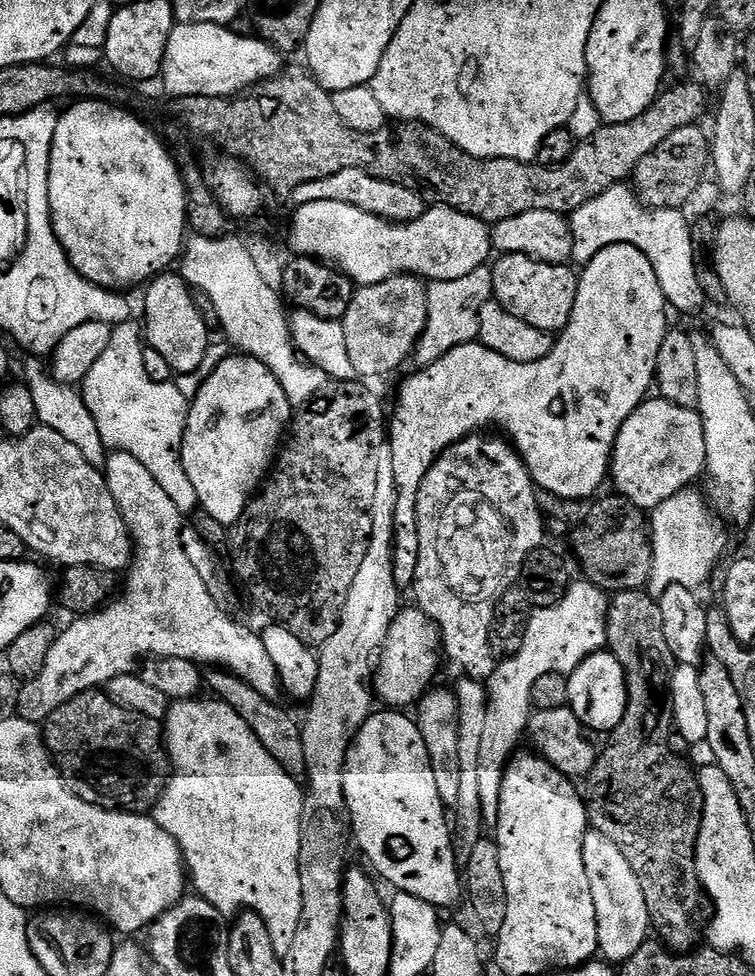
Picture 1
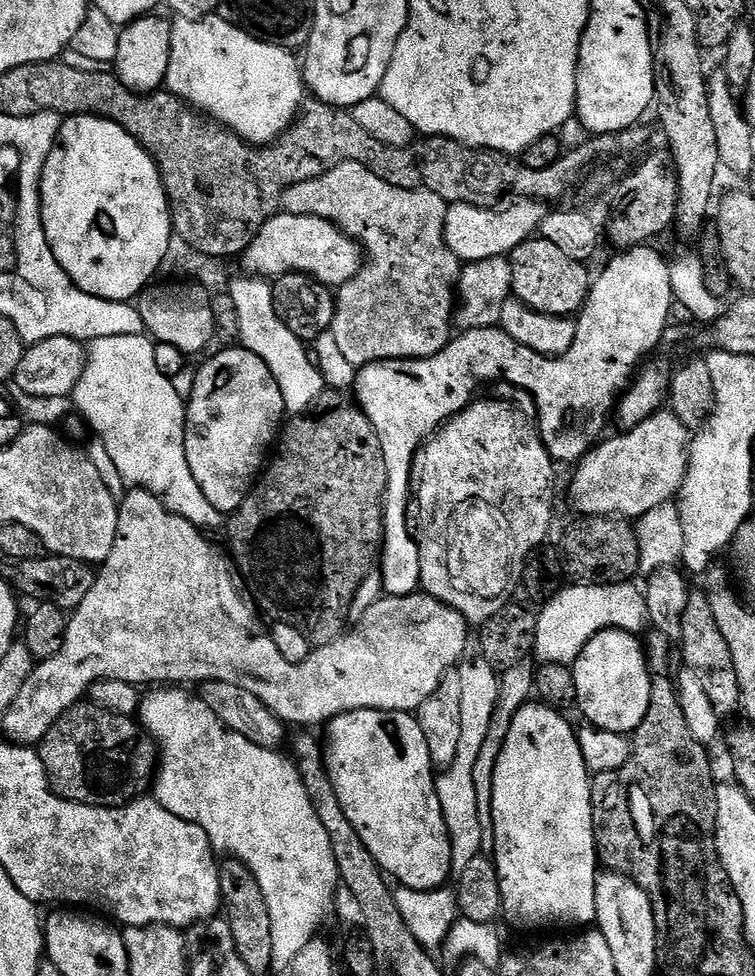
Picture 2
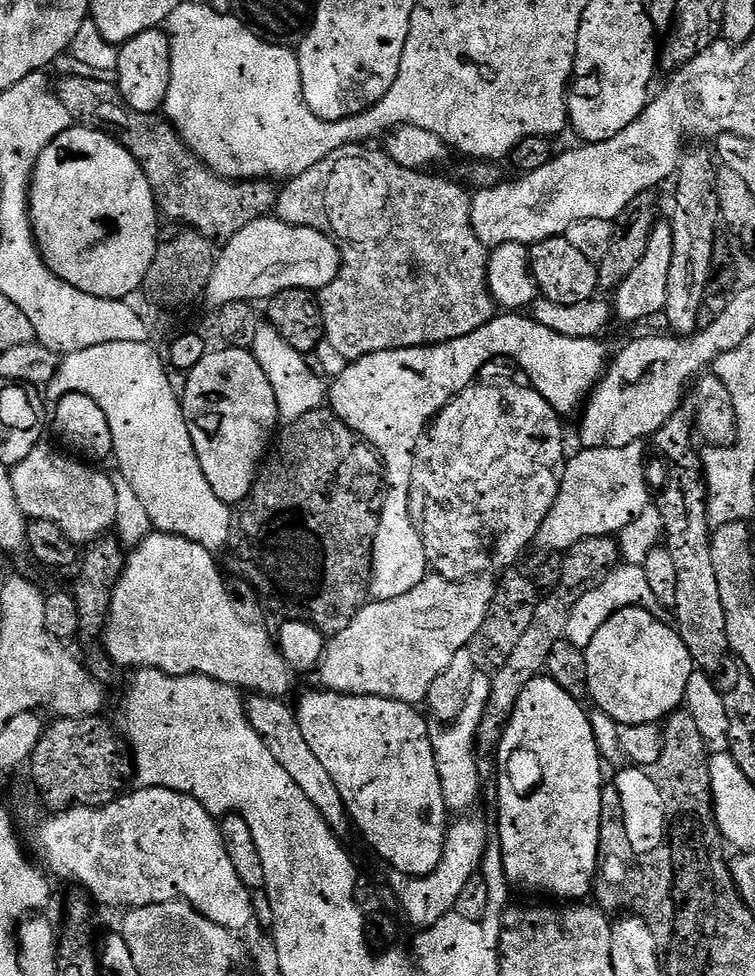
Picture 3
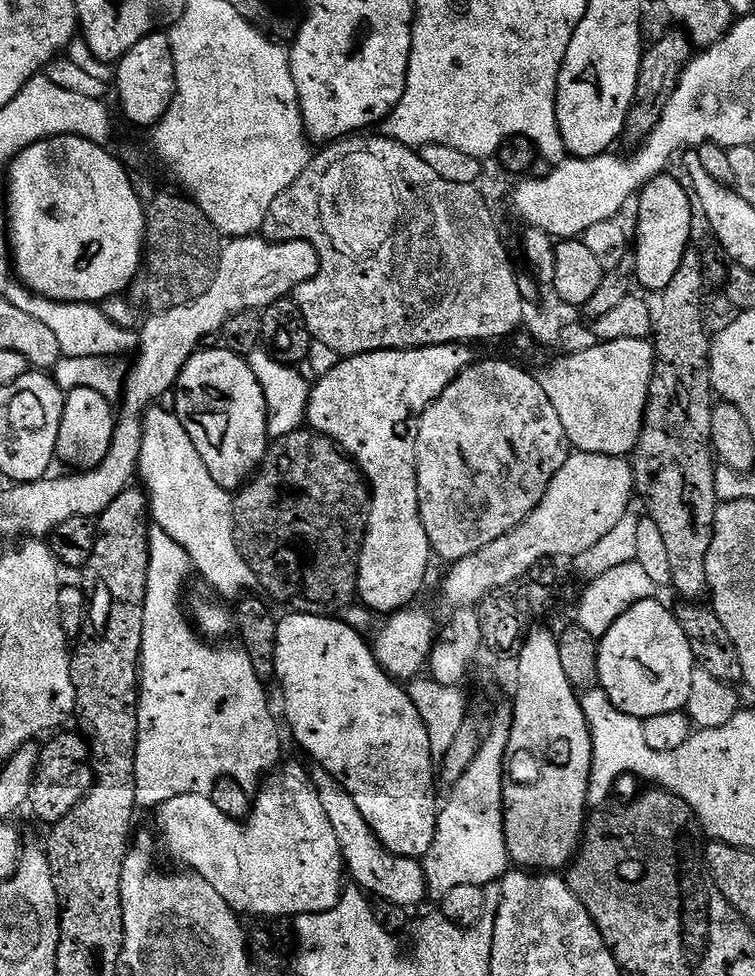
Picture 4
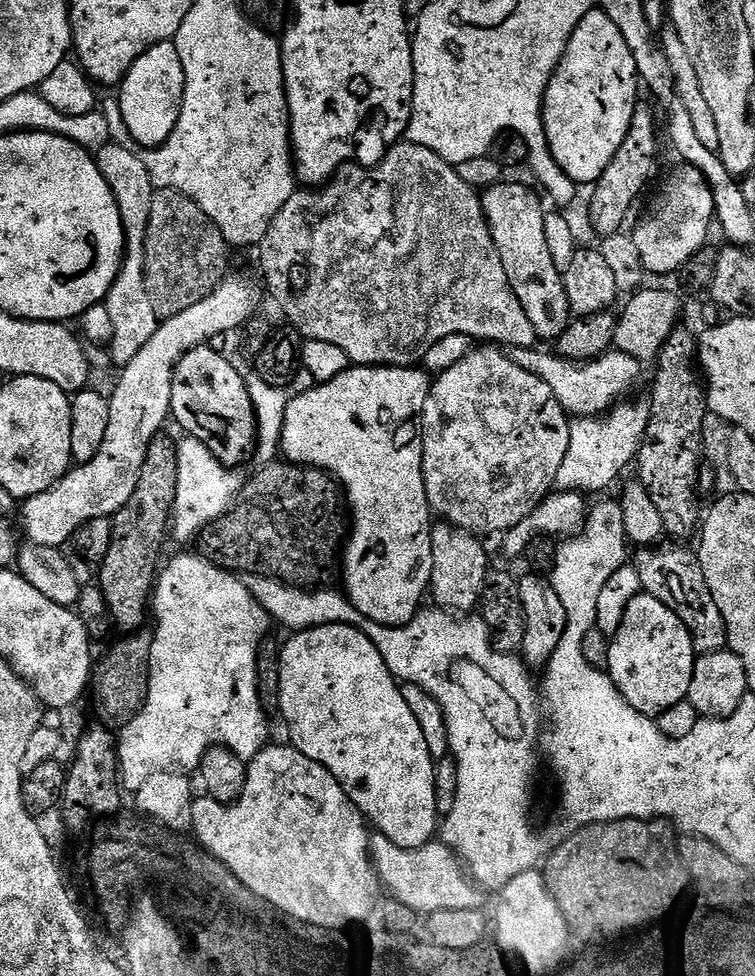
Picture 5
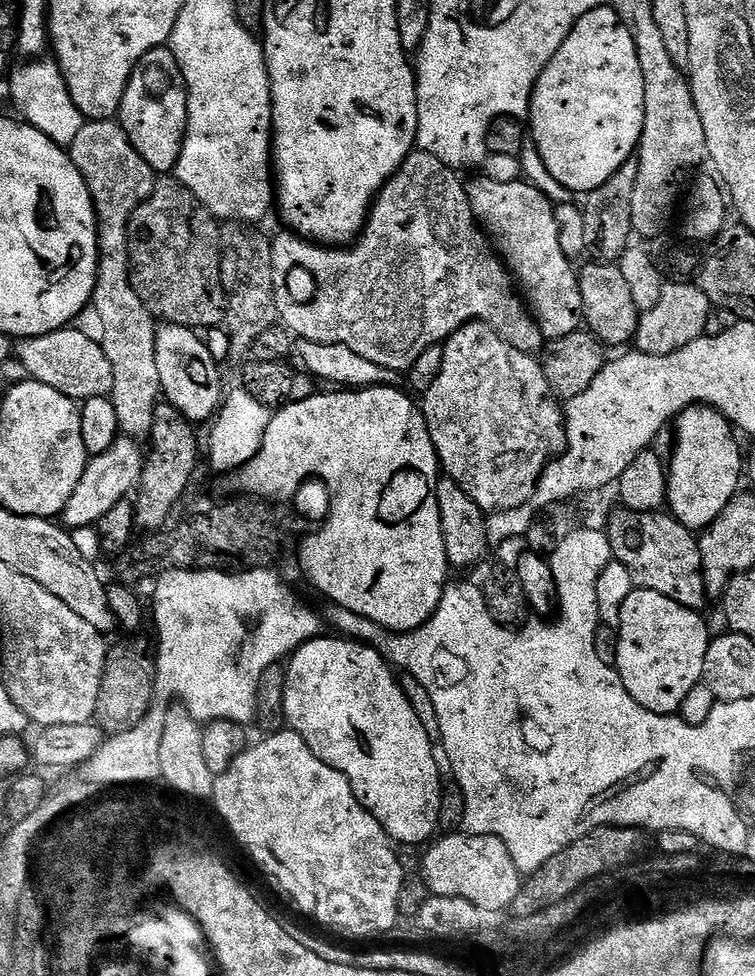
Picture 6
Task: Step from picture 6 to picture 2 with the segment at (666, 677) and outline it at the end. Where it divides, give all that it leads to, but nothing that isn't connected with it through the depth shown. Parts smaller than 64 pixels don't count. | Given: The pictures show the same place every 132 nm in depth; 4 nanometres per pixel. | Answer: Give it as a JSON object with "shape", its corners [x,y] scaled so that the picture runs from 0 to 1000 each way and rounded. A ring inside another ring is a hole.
{"shape":[[[804,643],[776,658],[771,670],[755,685],[764,704],[763,721],[774,728],[779,737],[775,739],[783,745],[796,750],[837,752],[852,742],[864,719],[866,692],[846,651],[825,648],[823,643]]]}

